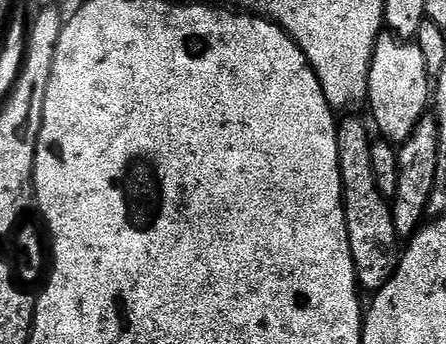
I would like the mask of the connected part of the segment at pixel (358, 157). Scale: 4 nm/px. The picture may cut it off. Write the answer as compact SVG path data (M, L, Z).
M357 118L342 121L337 128L339 144L339 172L345 201L347 236L351 244L351 256L357 273L357 284L362 291L382 290L397 271L399 261L399 239L395 232L395 220L390 199L384 198L376 187L375 174L372 172L370 127Z

